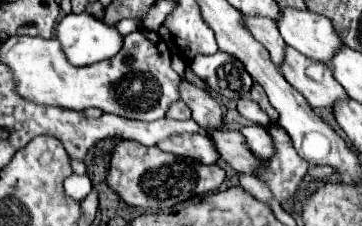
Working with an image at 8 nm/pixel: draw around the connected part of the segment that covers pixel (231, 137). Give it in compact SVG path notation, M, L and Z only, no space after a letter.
M206 129L206 133L212 139L216 151L220 151L218 155L238 173L254 173L254 169L262 165L260 159L252 159L252 155L248 155L248 147L244 147L244 137L240 131Z

